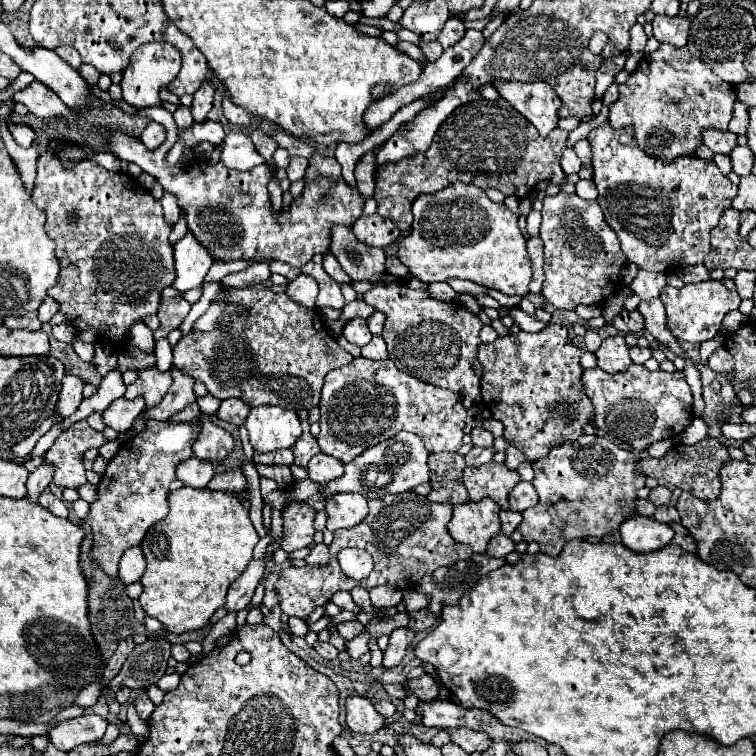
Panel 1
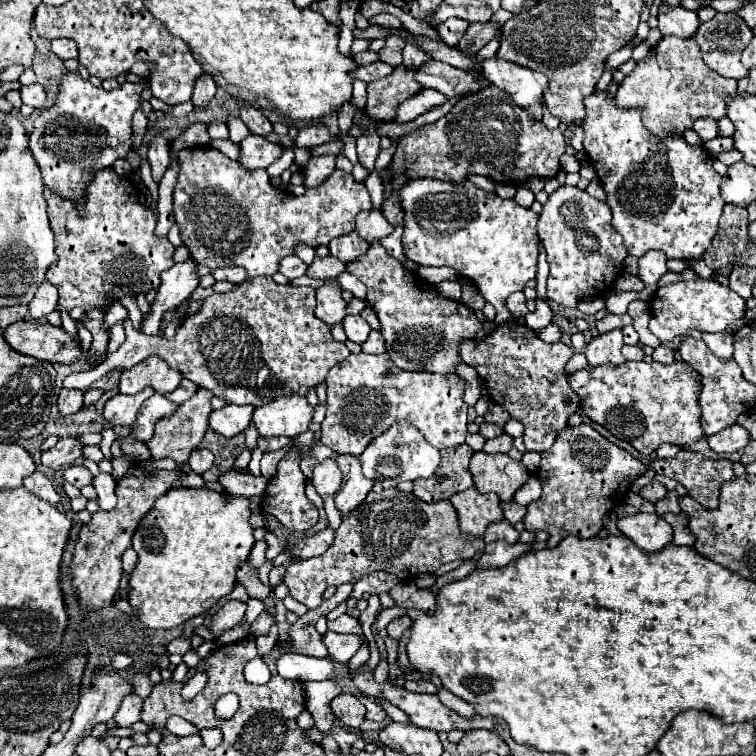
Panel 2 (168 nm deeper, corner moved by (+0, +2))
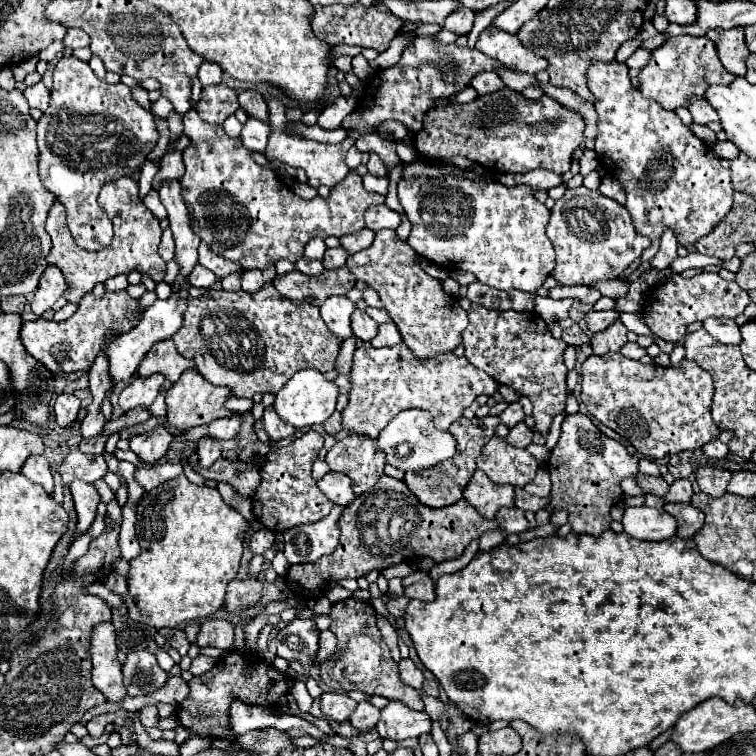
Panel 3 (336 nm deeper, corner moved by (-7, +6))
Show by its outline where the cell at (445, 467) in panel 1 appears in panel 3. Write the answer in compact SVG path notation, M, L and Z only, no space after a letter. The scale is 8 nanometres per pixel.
M488 414L486 418L476 418L474 416L472 420L460 418L458 422L454 422L448 430L458 442L454 458L450 458L446 462L440 462L434 468L426 468L426 470L420 470L420 472L406 472L404 482L410 488L410 492L424 506L430 506L430 508L446 508L446 506L452 506L454 502L462 500L462 490L466 488L466 484L470 482L470 476L476 470L476 458L480 456L482 446L494 436L494 428L498 424L500 424L500 416L492 416L492 414Z

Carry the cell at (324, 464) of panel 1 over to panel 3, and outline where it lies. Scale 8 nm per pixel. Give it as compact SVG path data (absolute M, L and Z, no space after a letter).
M328 472L326 476L322 476L318 480L318 488L320 492L330 498L334 504L346 506L354 500L354 492L352 492L352 482L350 478L346 478L346 474L338 474L338 472Z

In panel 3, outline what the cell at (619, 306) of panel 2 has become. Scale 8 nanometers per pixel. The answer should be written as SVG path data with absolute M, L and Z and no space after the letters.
M623 312L620 314L620 320L628 331L638 335L653 337L651 330L644 324L644 321L639 319L639 314Z

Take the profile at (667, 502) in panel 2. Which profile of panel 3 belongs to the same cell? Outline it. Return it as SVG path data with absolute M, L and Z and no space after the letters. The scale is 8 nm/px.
M678 478L678 480L670 486L668 494L664 496L664 502L690 502L692 494L694 494L694 492L692 492L690 480L688 480L688 478Z

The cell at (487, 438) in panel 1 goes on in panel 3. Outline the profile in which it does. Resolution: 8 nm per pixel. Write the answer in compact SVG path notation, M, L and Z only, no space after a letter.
M512 402L512 404L508 404L508 408L500 414L500 418L502 418L502 422L504 422L508 428L512 428L512 426L516 426L518 422L524 422L526 414L524 414L524 410L522 410L522 406L520 406L518 402Z

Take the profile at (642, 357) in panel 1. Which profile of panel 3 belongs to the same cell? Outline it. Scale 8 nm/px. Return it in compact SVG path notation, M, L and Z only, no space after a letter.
M626 342L626 346L622 346L620 352L622 352L626 358L632 358L632 360L640 360L640 358L646 354L646 350L644 350L642 346L634 344L634 342Z

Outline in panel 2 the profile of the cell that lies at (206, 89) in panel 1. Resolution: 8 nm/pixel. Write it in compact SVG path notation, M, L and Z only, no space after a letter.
M203 74L201 78L197 78L197 82L195 82L195 92L193 92L193 98L191 98L193 106L195 106L195 108L205 108L205 106L213 100L215 90L217 90L215 80L213 80L209 74Z

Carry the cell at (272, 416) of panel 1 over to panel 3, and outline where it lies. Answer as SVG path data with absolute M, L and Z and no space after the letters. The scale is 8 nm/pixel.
M298 370L298 374L294 374L290 378L290 382L286 382L286 386L276 394L274 408L284 422L288 422L296 428L314 426L314 424L322 424L324 420L330 418L330 414L336 408L338 394L340 394L338 386L332 380L326 380L322 372L318 372L318 370Z

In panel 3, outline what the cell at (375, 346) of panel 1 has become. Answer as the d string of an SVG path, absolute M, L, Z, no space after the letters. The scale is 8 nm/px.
M388 322L378 326L378 334L370 344L374 344L374 348L382 348L382 346L396 346L400 342L402 342L402 336L398 334L398 328L394 326L394 322Z

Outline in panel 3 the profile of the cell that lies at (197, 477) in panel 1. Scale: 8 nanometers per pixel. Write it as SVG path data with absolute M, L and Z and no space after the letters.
M204 436L204 438L200 438L200 442L198 442L196 454L200 456L200 464L202 464L202 466L212 466L212 464L222 456L220 442L214 440L214 438L210 438L210 436Z

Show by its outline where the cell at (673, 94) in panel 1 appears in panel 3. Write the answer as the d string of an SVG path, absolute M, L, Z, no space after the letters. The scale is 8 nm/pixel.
M676 36L668 38L650 56L650 62L640 72L640 92L646 98L662 102L666 110L676 110L678 106L688 106L690 96L702 98L710 84L730 84L734 74L726 72L716 54L716 46L710 38L696 36Z

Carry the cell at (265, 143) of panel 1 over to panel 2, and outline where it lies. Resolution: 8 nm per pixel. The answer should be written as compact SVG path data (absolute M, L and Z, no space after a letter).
M245 106L239 114L239 118L247 124L249 132L251 134L257 134L257 136L267 136L273 132L273 126L271 122L265 118L265 114L257 108L251 108L251 106Z

